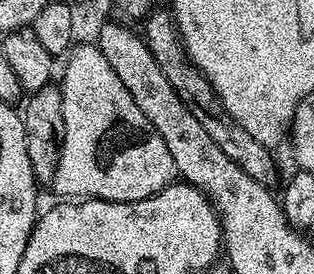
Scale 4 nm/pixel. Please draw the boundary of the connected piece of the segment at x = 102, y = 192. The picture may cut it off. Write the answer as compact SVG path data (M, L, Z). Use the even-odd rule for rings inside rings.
M94 42L81 43L65 59L67 68L61 82L65 141L53 190L71 201L104 199L110 203L136 203L159 195L177 179L169 145L149 125L149 117L141 113L98 46Z

